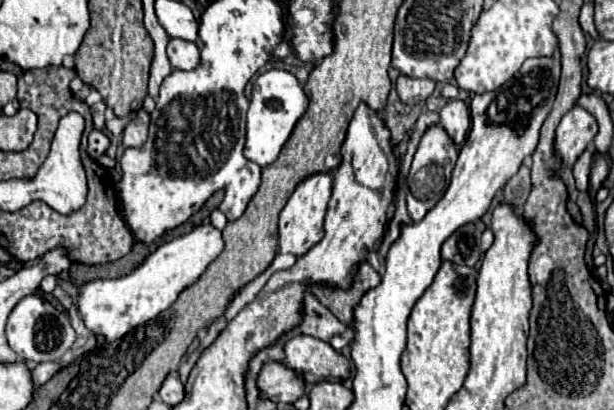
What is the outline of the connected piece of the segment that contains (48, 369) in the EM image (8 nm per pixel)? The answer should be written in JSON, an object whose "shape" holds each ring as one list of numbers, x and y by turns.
{"shape":[[41,362,37,364,33,370,31,370,31,378,33,378,33,384,35,386,41,386,45,384,61,366,57,362]]}

